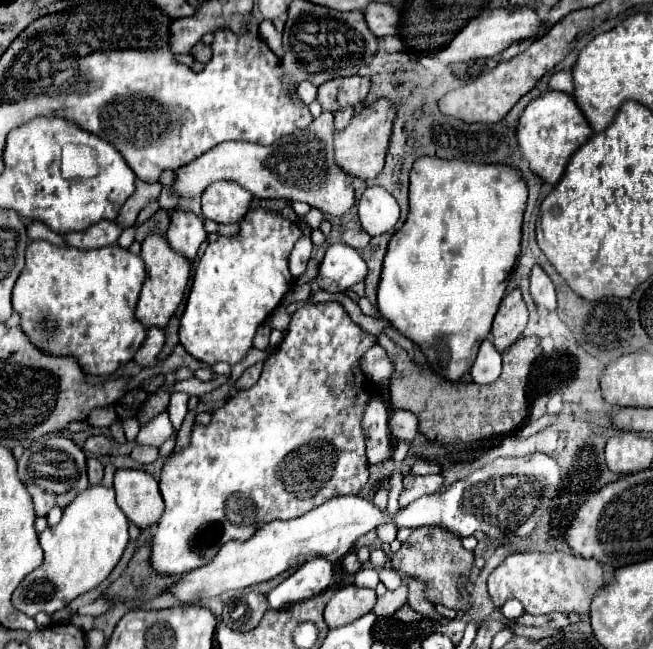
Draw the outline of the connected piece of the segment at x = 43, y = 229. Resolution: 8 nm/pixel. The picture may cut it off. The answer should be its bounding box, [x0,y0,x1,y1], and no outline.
[28,222,64,246]

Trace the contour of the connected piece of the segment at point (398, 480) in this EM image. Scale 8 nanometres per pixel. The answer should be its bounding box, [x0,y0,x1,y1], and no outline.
[388,470,402,498]

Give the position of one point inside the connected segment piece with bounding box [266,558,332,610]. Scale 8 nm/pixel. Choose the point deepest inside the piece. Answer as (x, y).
(311, 578)

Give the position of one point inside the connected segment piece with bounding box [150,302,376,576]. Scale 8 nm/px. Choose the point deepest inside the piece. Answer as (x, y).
(274, 452)

